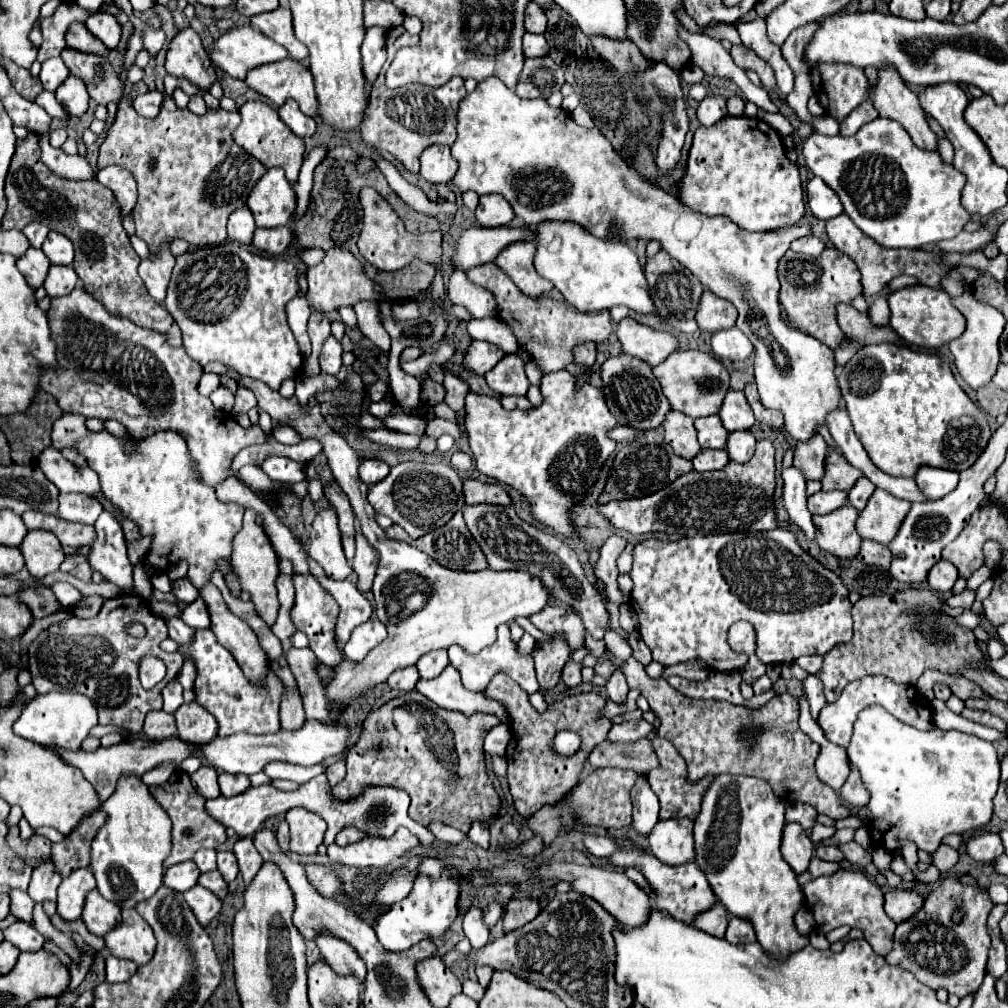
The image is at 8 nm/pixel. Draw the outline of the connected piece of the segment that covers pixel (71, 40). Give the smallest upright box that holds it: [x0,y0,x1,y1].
[65,22,109,56]

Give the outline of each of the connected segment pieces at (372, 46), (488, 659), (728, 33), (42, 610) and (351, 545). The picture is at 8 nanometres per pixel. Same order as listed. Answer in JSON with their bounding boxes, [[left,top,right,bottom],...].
[[361,28,387,84],[449,624,539,694],[705,24,743,44],[19,586,63,618],[325,480,355,560]]

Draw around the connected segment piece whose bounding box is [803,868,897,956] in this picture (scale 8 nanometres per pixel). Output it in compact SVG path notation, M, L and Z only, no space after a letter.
M839 868L831 876L819 876L817 880L803 886L803 894L805 894L805 900L817 920L817 926L821 932L827 934L833 928L847 924L851 928L859 928L879 956L887 956L887 952L891 952L893 934L895 934L897 924L883 910L881 888L875 882L871 882L861 870Z

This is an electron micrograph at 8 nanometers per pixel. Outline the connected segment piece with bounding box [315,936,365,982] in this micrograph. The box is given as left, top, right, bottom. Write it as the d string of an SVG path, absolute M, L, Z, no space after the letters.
M319 936L319 938L315 938L315 944L319 946L327 964L339 976L355 976L361 982L365 980L363 960L357 956L357 952L349 944L345 944L343 940L337 940L333 936Z

